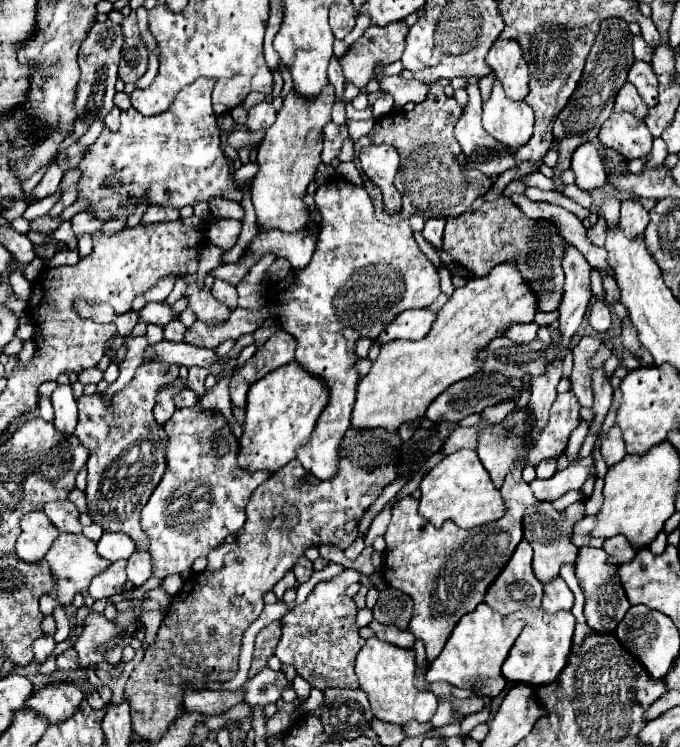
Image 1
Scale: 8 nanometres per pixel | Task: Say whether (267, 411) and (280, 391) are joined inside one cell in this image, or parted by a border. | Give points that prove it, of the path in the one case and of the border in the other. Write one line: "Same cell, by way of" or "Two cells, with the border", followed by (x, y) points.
Same cell, by way of (275, 401)

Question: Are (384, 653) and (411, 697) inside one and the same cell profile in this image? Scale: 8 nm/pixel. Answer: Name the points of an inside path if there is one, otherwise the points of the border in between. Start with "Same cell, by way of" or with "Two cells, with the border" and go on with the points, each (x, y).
Same cell, by way of (404, 673)

